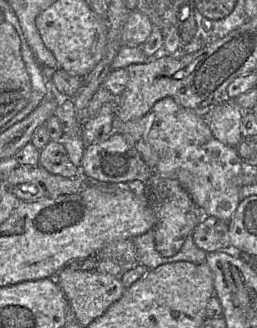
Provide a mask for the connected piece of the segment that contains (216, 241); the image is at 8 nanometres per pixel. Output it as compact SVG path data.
M204 216L193 233L195 245L207 253L226 251L231 247L228 223L212 216Z

